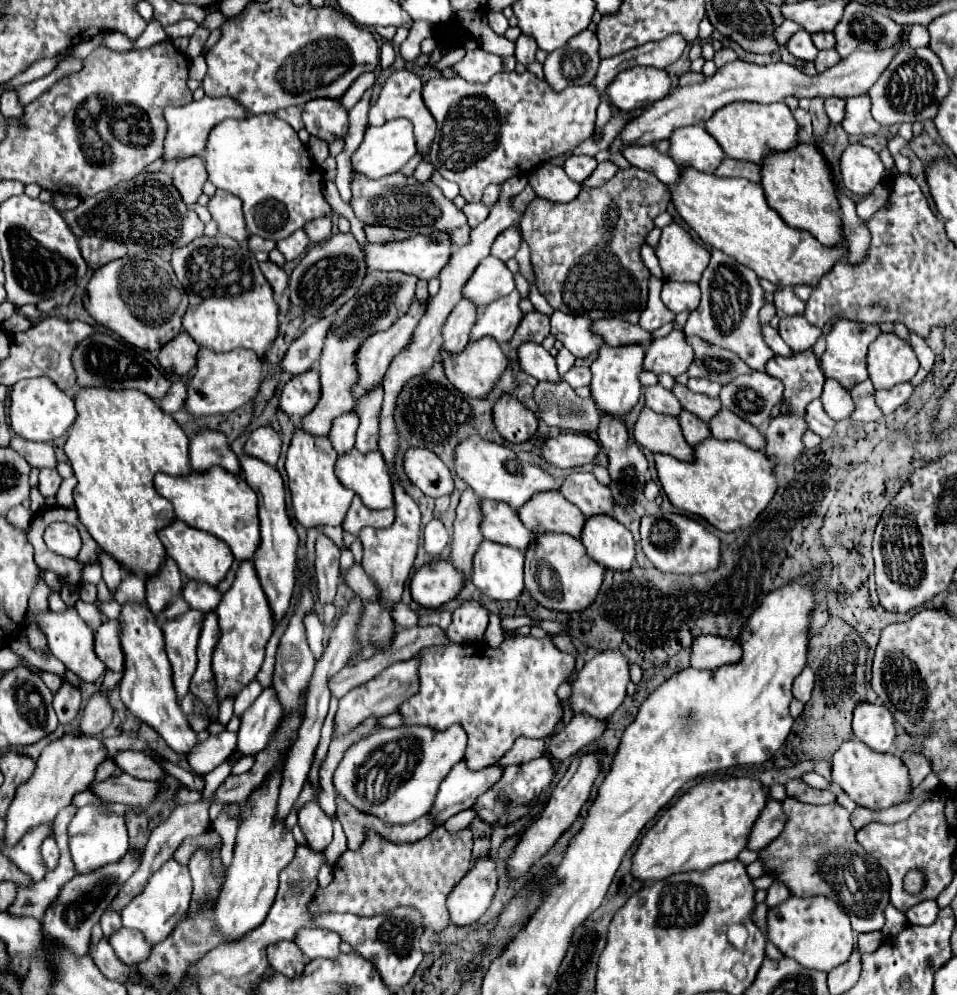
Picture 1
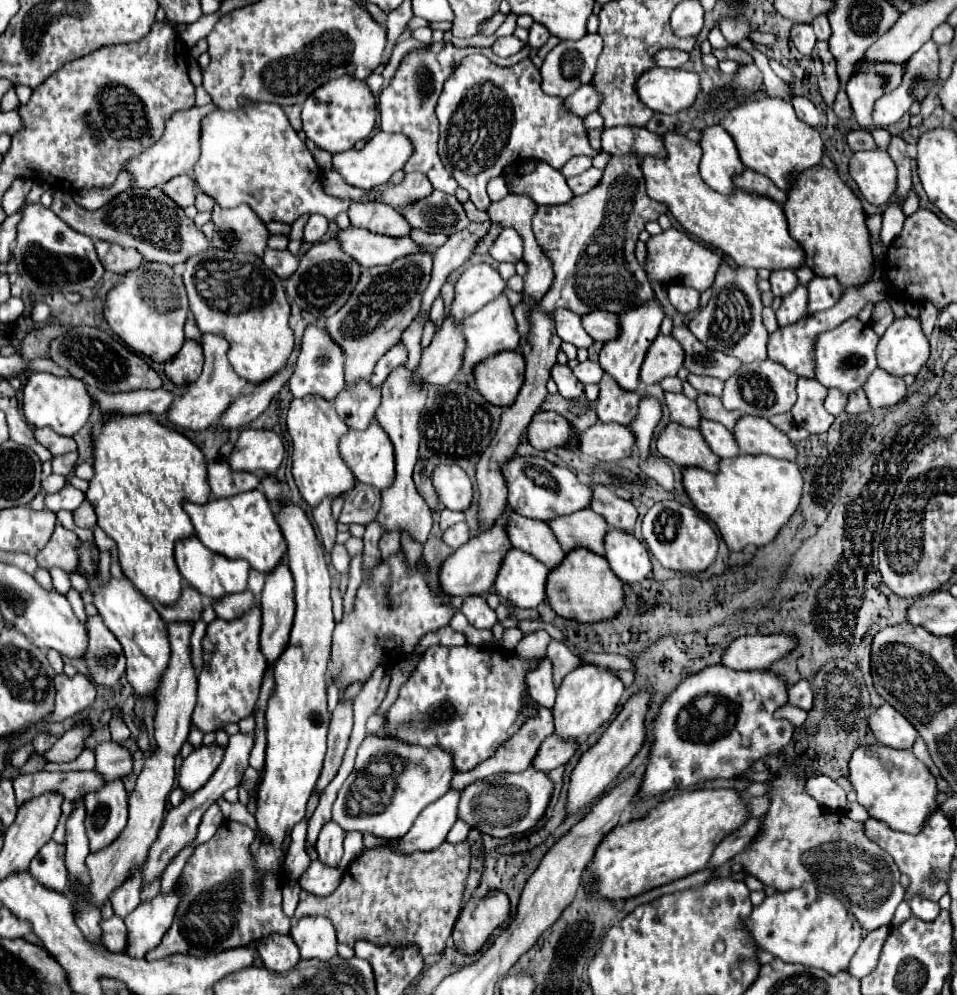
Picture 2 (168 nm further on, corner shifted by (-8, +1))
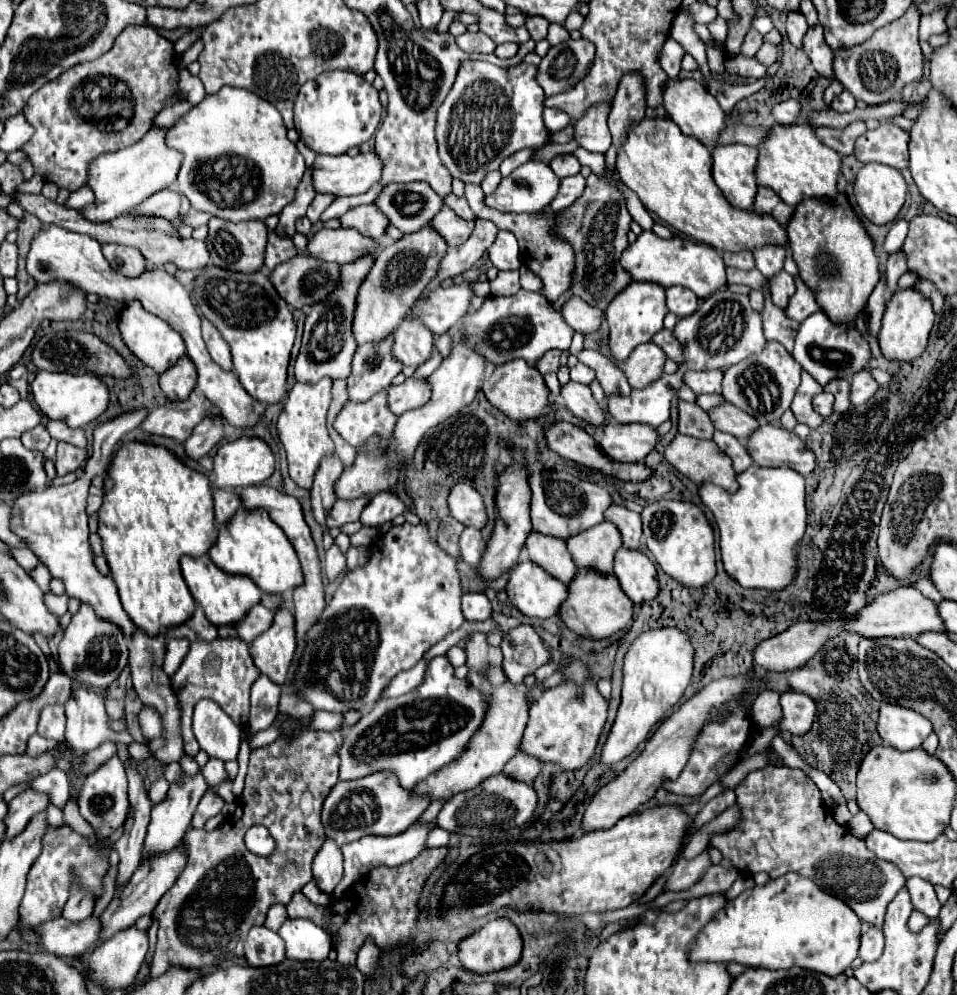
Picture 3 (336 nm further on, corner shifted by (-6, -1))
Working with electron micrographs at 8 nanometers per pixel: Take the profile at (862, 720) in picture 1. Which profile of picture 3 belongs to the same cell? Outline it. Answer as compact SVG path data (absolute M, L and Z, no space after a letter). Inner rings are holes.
M887 703L879 709L877 733L889 747L911 751L921 747L921 743L931 733L931 725L919 713Z

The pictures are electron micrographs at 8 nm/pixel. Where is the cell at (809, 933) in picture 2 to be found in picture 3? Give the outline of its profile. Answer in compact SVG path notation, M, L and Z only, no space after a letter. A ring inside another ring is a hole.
M787 873L777 881L767 881L767 885L741 893L737 899L729 901L727 909L721 909L709 925L705 925L703 933L691 945L691 961L719 961L719 963L743 963L749 967L765 967L765 969L789 969L789 967L803 967L813 969L825 975L835 977L851 967L853 959L857 957L861 939L861 921L841 899L817 889L813 881L797 875Z

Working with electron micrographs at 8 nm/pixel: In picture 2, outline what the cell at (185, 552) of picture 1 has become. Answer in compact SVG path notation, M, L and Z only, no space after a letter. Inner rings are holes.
M193 535L189 539L183 539L175 545L175 561L177 567L185 579L185 583L193 589L197 589L203 597L209 599L221 599L223 595L231 595L231 593L239 593L247 589L247 579L249 579L249 571L251 565L245 559L223 559L223 555L215 555L213 551L207 551L207 547L203 547L203 543L199 543L199 539Z

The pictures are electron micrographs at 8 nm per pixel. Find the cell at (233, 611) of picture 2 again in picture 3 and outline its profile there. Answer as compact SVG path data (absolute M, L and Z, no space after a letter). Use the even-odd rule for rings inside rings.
M259 603L259 605L253 605L243 619L235 621L233 627L235 627L237 635L239 635L243 641L251 643L257 635L261 635L261 633L271 625L271 621L273 621L273 611L269 611L267 607L263 607L263 605Z

